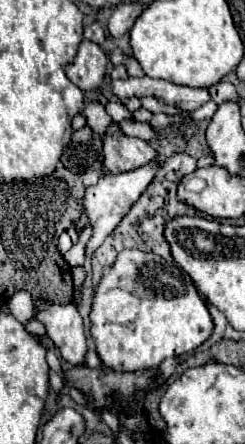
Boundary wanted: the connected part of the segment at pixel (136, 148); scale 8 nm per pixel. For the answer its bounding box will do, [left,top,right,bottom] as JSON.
[103,122,157,172]

